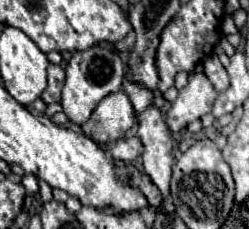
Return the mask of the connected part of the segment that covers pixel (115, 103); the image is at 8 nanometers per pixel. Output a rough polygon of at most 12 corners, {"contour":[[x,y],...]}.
{"contour":[[108,94],[82,124],[98,144],[116,142],[134,124],[134,106]]}

